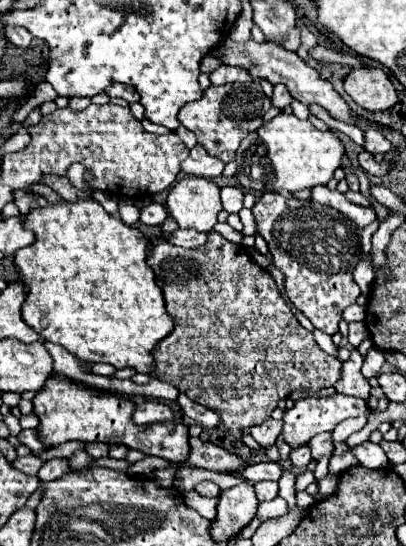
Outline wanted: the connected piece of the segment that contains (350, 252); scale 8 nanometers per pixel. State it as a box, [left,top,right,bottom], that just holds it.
[252,193,362,335]

